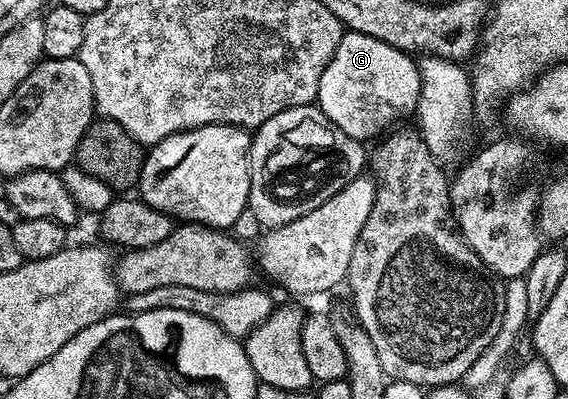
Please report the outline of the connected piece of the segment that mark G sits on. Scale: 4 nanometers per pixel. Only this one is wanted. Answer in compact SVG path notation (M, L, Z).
M345 31L342 42L338 42L338 50L334 50L334 58L330 58L326 70L322 70L315 99L322 114L326 114L342 134L361 142L387 133L395 120L411 117L419 102L420 69L417 61L409 53L378 38L349 31Z

